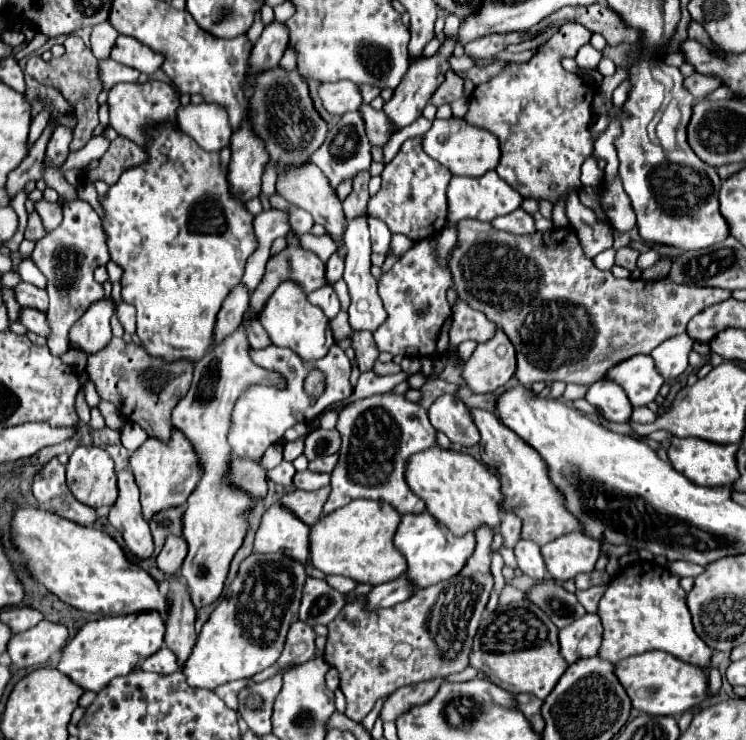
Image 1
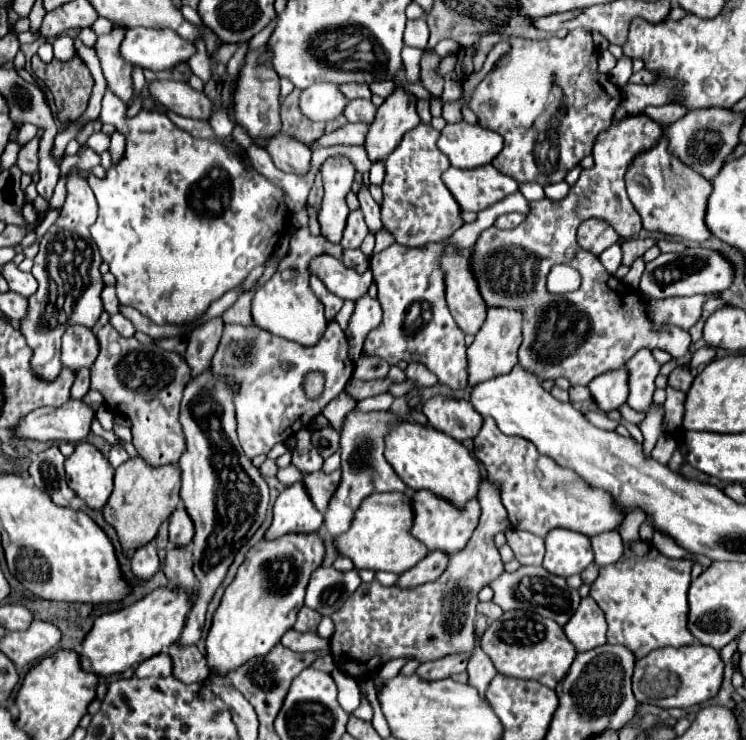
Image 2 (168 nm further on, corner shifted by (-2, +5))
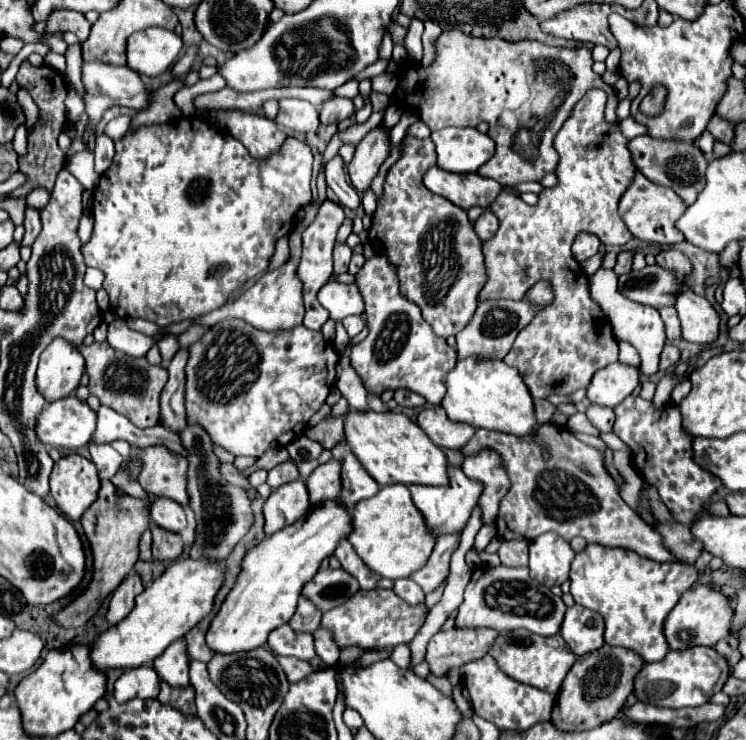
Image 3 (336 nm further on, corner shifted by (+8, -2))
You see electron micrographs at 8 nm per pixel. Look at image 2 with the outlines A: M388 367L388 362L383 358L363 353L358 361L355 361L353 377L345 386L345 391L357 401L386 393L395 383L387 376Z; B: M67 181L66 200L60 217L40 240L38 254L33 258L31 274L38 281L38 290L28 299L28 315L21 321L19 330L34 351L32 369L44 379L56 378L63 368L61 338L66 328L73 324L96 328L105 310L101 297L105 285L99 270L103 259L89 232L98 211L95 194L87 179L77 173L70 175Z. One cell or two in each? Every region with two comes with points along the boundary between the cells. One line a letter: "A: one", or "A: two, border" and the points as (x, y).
A: two, border (386, 375), (367, 379), (353, 377)
B: one

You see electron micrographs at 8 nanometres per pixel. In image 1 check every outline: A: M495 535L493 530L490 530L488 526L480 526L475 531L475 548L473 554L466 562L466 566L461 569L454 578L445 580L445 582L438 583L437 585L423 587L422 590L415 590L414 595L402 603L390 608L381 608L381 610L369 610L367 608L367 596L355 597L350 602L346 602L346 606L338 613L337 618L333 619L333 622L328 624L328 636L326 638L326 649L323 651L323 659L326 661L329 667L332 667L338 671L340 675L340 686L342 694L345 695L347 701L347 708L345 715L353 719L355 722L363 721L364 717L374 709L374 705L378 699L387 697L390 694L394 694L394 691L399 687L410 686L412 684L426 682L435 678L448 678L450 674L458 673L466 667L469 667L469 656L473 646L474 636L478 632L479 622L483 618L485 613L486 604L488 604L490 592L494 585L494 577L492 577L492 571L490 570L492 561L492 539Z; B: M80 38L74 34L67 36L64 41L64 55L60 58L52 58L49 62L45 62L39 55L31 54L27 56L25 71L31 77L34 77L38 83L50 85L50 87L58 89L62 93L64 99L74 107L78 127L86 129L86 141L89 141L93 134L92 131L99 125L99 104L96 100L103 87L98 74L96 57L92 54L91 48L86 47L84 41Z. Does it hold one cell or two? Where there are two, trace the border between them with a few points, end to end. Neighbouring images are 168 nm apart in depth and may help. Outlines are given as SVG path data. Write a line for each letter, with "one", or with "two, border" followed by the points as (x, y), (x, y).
A: one
B: one

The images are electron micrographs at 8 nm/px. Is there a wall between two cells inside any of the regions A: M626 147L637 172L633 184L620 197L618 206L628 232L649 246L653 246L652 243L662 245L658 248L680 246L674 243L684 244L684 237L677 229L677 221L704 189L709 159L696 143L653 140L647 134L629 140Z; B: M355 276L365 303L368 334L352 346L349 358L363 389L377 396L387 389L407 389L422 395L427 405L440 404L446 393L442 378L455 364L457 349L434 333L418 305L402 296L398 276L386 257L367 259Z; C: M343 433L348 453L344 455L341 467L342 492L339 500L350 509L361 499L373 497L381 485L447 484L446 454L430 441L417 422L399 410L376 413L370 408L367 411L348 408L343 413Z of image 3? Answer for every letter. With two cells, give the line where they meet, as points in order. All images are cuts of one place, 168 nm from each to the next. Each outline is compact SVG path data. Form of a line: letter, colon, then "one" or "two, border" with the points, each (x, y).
A: two, border (637, 172), (641, 172), (653, 182), (667, 186), (686, 207)
B: one
C: two, border (348, 452), (355, 457), (361, 467), (379, 485)

